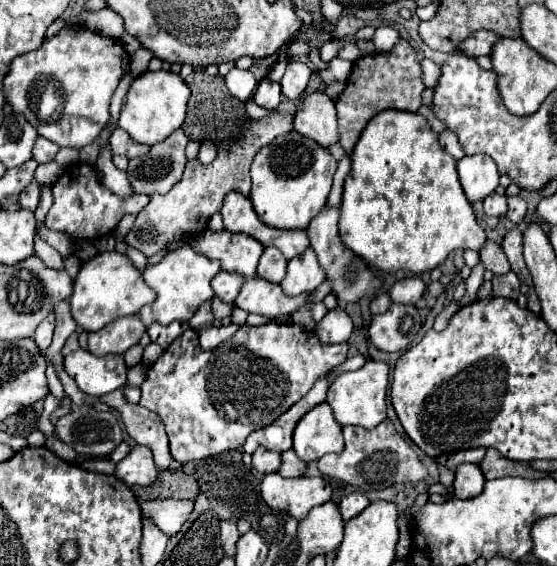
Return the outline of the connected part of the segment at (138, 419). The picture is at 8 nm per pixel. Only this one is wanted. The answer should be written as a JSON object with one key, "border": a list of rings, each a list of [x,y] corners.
{"border":[[[123,389],[107,393],[99,397],[99,401],[105,401],[109,407],[115,407],[121,411],[121,421],[125,425],[126,432],[139,445],[145,445],[151,449],[159,471],[169,469],[171,453],[169,453],[167,433],[165,433],[165,425],[157,415],[153,415],[149,409],[141,405],[127,403],[123,397]]]}

